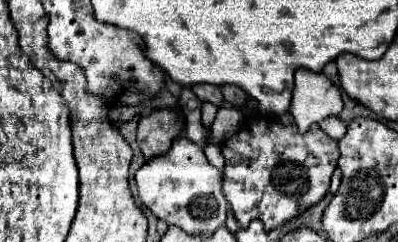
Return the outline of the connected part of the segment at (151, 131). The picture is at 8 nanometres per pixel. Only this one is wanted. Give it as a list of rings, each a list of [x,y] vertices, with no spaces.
[[[154,110],[138,120],[138,146],[146,160],[164,154],[170,148],[172,138],[182,130],[182,120],[172,110]]]

